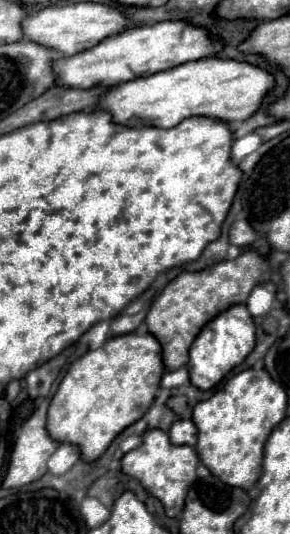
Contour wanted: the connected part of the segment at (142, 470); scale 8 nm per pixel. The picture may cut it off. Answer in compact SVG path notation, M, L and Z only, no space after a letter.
M153 428L143 434L143 444L131 452L127 452L121 460L121 468L125 474L137 478L155 498L159 498L165 506L165 514L175 518L181 514L185 496L189 486L197 480L197 464L199 456L193 446L175 446L169 440L165 430Z

